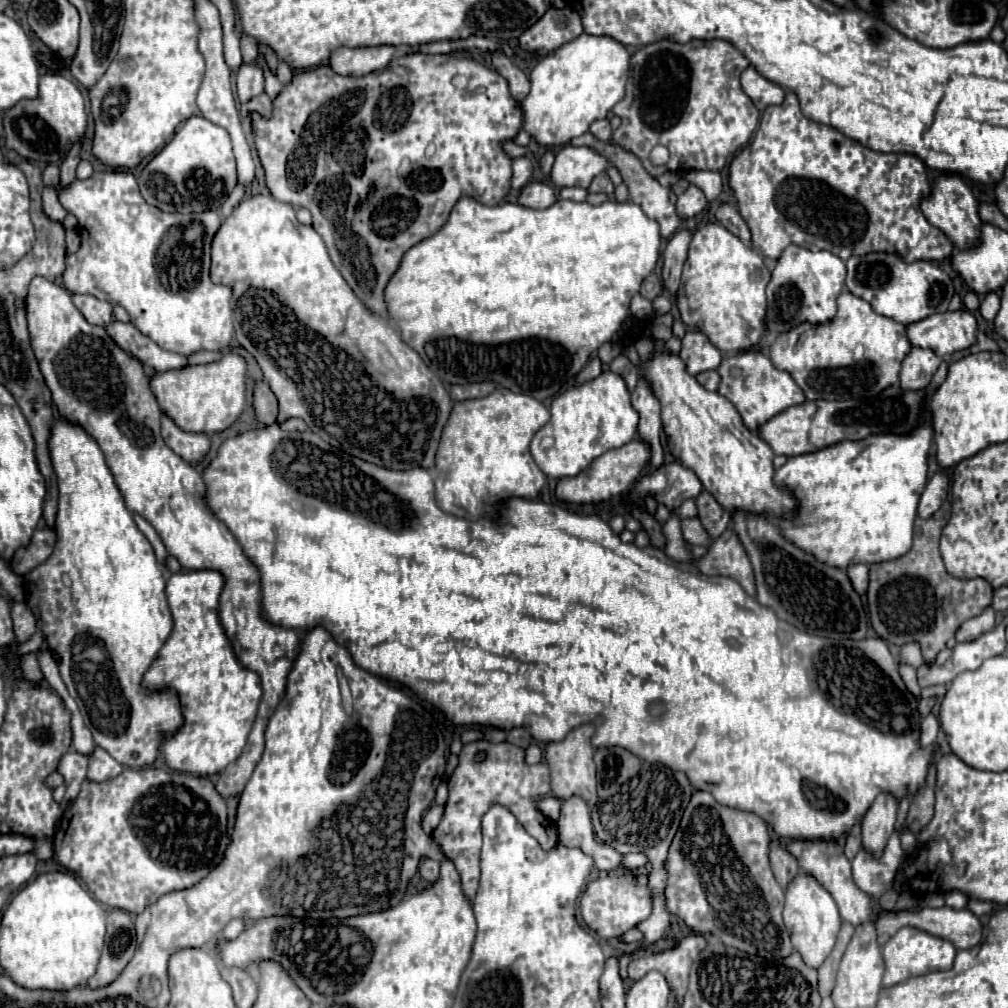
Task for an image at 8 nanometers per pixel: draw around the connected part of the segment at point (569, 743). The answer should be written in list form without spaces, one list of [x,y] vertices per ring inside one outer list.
[[[580,725],[572,729],[562,741],[546,745],[546,763],[550,767],[552,777],[552,793],[558,799],[568,799],[572,795],[580,795],[590,805],[594,805],[596,797],[596,765],[594,765],[594,747],[590,745],[590,737],[594,733],[594,725]]]

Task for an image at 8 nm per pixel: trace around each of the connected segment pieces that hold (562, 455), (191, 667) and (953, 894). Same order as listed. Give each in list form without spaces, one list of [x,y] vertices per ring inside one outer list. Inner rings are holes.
[[[604,371],[594,381],[576,385],[552,399],[550,421],[534,435],[530,453],[546,477],[572,477],[602,453],[630,443],[636,437],[636,427],[638,413],[630,405],[624,379],[612,371]]]
[[[180,571],[170,575],[166,597],[174,627],[142,679],[146,691],[174,691],[178,701],[184,701],[182,727],[174,735],[162,737],[160,751],[166,765],[202,777],[220,773],[240,757],[262,699],[258,673],[236,661],[216,615],[222,587],[224,577],[218,571]]]
[[[950,891],[944,895],[944,899],[946,899],[946,907],[952,907],[952,909],[964,909],[968,903],[968,897],[960,891]]]

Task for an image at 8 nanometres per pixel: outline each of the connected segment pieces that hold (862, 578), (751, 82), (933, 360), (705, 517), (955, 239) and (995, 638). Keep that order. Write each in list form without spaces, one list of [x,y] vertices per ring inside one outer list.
[[[852,565],[852,567],[848,567],[848,577],[852,581],[854,591],[858,595],[864,595],[868,589],[868,567],[866,565]]]
[[[752,65],[746,71],[742,71],[740,83],[742,83],[744,93],[752,99],[752,103],[758,111],[764,111],[770,105],[780,105],[784,101],[784,89],[768,79],[764,79]]]
[[[914,347],[902,361],[900,369],[900,385],[902,389],[924,389],[936,369],[940,367],[940,357],[934,355],[930,349]]]
[[[702,491],[696,497],[696,507],[698,507],[698,517],[706,531],[712,535],[712,539],[720,537],[720,533],[728,527],[730,523],[730,513],[714,499],[712,493]]]
[[[940,175],[930,191],[930,197],[922,199],[920,205],[926,219],[944,231],[944,235],[960,249],[974,247],[980,237],[980,217],[978,217],[978,201],[974,199],[970,187],[964,183],[960,175]]]
[[[1004,625],[994,627],[992,631],[976,637],[974,641],[958,643],[954,649],[944,649],[938,653],[934,665],[922,665],[918,669],[920,687],[950,683],[962,671],[978,669],[986,659],[1002,655],[1006,651]]]

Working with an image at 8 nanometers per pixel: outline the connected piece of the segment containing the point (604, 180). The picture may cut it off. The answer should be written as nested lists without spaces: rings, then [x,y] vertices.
[[[598,175],[594,181],[592,181],[592,185],[588,187],[588,191],[590,193],[612,193],[612,181],[610,181],[610,177],[608,175]]]

